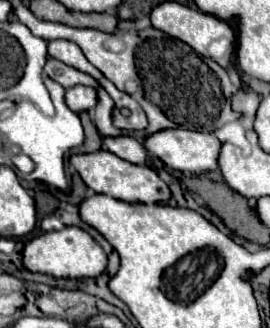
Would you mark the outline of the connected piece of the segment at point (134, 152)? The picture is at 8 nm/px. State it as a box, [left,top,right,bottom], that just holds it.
[104,137,146,165]

